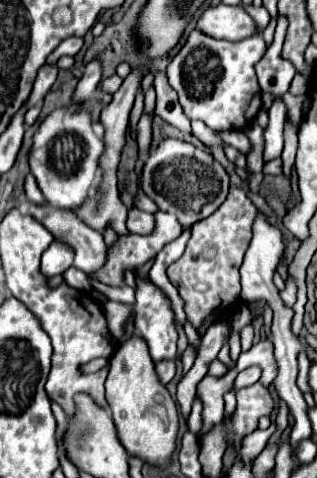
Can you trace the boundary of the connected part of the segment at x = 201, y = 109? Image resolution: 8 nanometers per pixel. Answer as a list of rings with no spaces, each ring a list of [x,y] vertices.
[[[193,30],[181,52],[167,66],[167,78],[179,94],[179,104],[191,120],[201,120],[209,128],[245,130],[257,118],[263,102],[261,88],[257,86],[255,62],[265,54],[267,44],[263,38],[245,38],[241,42],[217,40]]]

